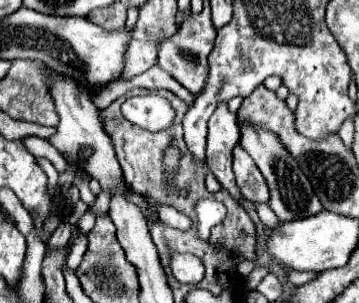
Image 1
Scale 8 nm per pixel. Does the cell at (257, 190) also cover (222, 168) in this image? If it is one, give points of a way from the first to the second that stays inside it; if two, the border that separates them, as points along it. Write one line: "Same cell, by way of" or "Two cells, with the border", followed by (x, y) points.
Two cells, with the border (239, 146), (237, 146), (233, 152), (233, 172), (235, 175), (236, 185), (238, 186), (238, 189), (242, 192), (242, 195), (245, 198)

